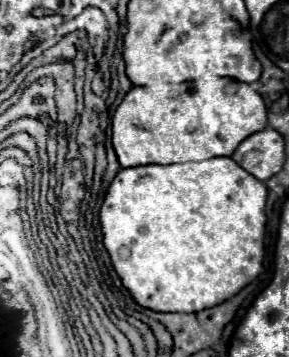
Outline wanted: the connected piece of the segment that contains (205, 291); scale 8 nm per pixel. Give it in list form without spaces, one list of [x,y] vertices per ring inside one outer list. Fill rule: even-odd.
[[[209,158],[203,162],[185,162],[185,164],[169,164],[169,166],[137,166],[137,168],[125,168],[119,170],[117,176],[113,178],[105,202],[99,212],[99,222],[101,222],[101,232],[103,232],[103,246],[109,252],[111,264],[121,278],[123,286],[131,292],[133,300],[149,310],[155,312],[183,312],[183,314],[193,314],[201,312],[205,308],[213,308],[223,304],[225,300],[233,298],[239,290],[243,290],[249,282],[253,282],[263,266],[263,234],[265,234],[265,200],[267,200],[267,188],[263,182],[259,182],[255,176],[251,176],[247,170],[243,170],[233,158]]]

